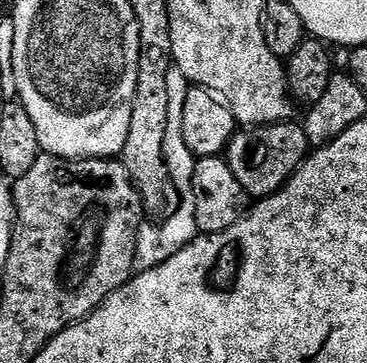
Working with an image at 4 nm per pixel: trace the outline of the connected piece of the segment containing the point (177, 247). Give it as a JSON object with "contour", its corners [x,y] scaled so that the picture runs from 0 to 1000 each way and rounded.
{"contour":[[[463,185],[455,196],[455,372],[444,383],[444,427],[460,474],[460,499],[471,507],[477,573],[447,601],[452,609],[441,614],[439,631],[387,628],[384,647],[373,658],[368,725],[362,727],[373,752],[411,747],[422,736],[455,725],[455,713],[466,713],[466,702],[499,691],[499,680],[518,675],[542,647],[531,603],[531,548],[526,545],[526,485],[540,435],[529,433],[499,394],[499,284],[510,275],[515,242],[520,237],[499,207],[499,196]]]}

